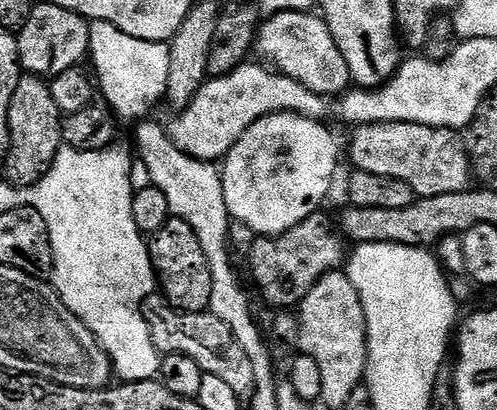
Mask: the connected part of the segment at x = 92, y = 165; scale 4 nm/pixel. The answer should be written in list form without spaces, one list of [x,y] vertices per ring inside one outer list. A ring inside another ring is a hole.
[[[109,146],[93,152],[61,147],[60,153],[43,176],[30,189],[30,207],[46,218],[50,246],[54,254],[50,283],[64,305],[96,335],[112,360],[112,371],[121,381],[154,380],[160,374],[161,352],[154,346],[140,306],[157,291],[156,274],[148,253],[145,233],[134,226],[132,210],[132,156],[124,148]]]

